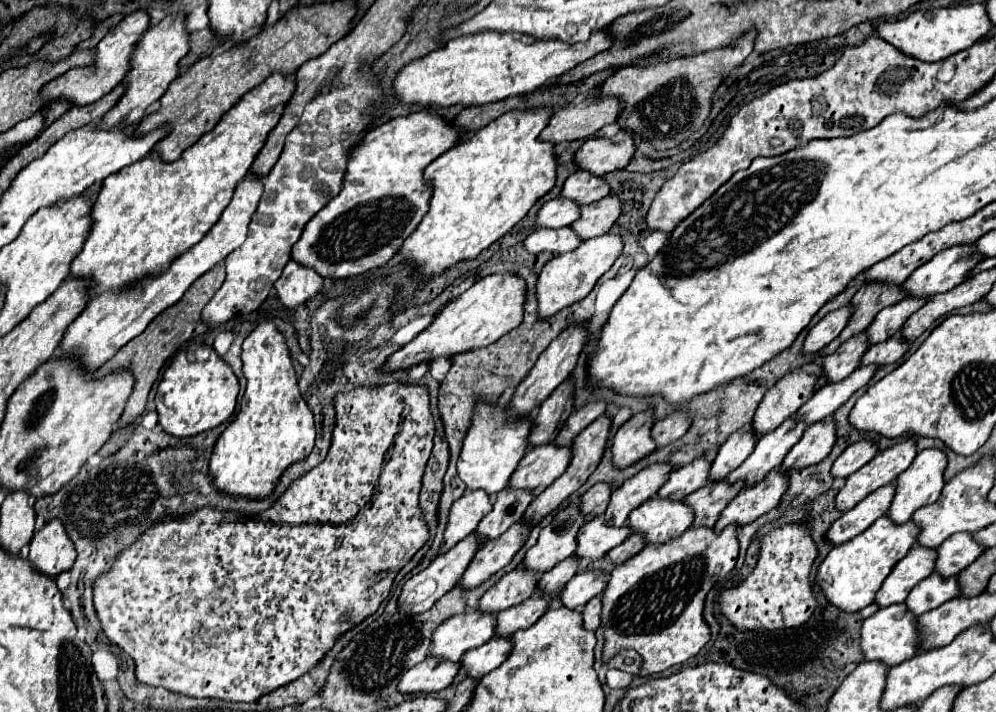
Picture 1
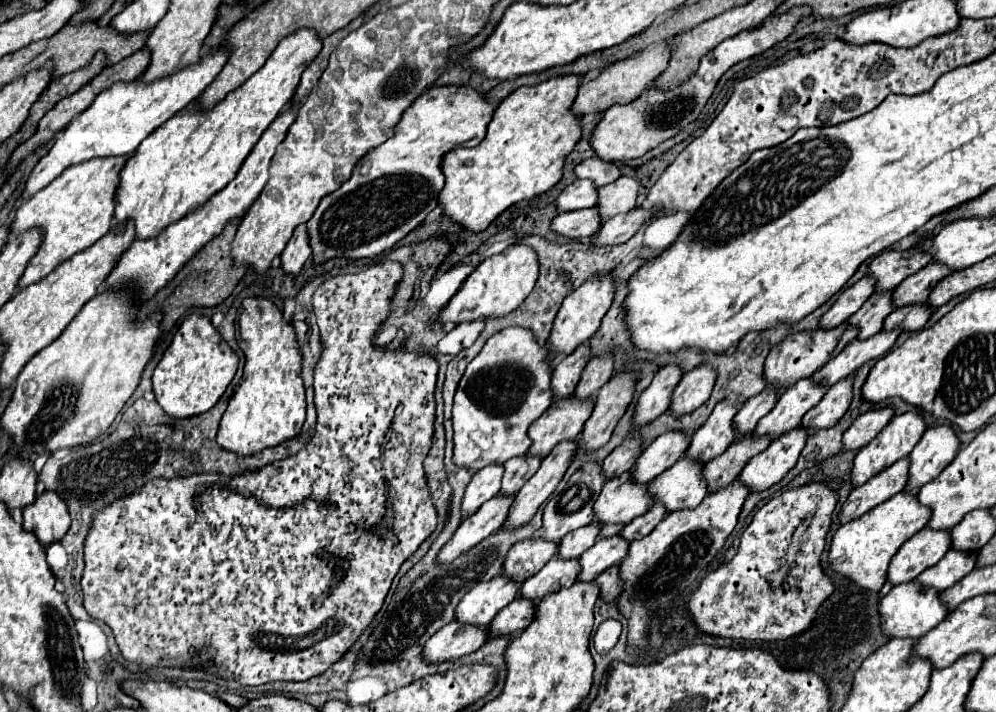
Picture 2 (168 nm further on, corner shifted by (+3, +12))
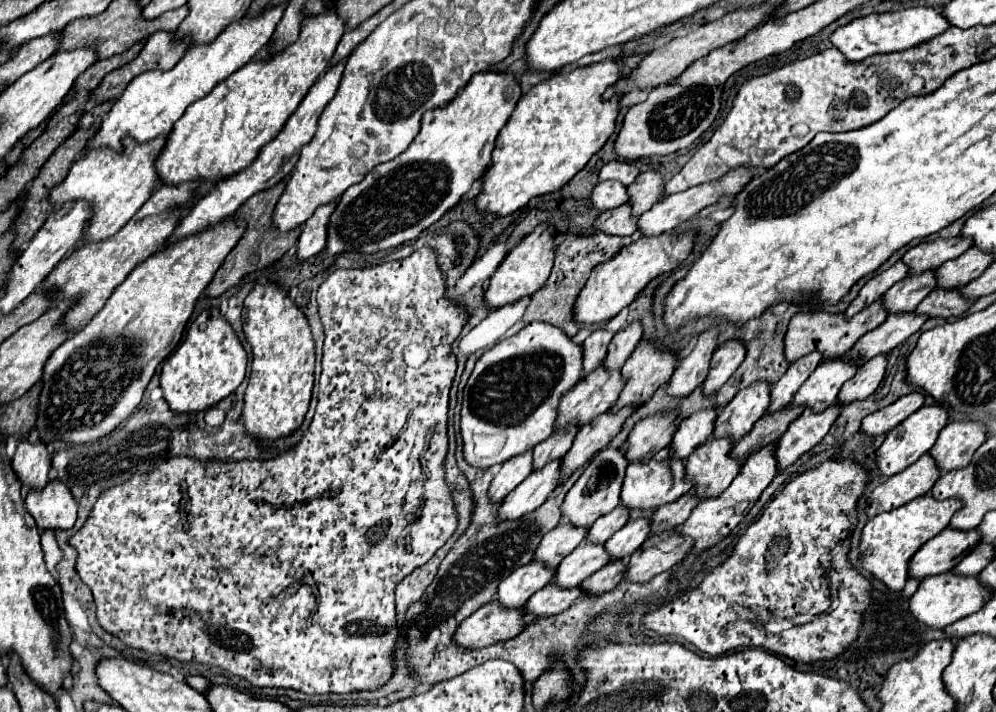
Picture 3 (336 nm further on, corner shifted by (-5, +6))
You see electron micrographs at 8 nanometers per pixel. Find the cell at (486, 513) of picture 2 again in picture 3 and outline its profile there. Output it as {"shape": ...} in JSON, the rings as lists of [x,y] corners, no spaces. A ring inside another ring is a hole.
{"shape":[[[560,460],[534,470],[520,486],[514,488],[504,500],[498,512],[498,520],[516,520],[526,512],[532,512],[544,504],[544,500],[560,484]]]}

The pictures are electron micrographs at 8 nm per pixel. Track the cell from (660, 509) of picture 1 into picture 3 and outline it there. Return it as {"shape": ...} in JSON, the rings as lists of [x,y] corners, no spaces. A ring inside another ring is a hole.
{"shape":[[[710,436],[686,460],[686,478],[694,480],[694,490],[702,500],[718,496],[740,472],[742,462],[730,456],[732,448],[732,438]]]}

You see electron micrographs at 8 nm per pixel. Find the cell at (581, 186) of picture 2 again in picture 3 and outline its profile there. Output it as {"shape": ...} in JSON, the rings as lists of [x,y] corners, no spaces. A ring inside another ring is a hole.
{"shape":[[[606,180],[598,184],[590,196],[596,210],[612,210],[628,202],[628,188],[616,180]]]}

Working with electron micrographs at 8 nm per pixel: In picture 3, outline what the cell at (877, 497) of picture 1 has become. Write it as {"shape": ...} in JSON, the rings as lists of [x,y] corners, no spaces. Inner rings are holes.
{"shape":[[[924,454],[918,462],[894,474],[870,494],[868,506],[866,506],[868,518],[874,518],[880,512],[888,512],[896,506],[902,506],[930,492],[938,476],[940,476],[940,468],[936,466],[934,458],[930,454]]]}

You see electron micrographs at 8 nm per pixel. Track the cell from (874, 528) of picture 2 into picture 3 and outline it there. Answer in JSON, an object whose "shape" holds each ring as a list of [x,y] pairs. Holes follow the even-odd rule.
{"shape":[[[924,494],[900,508],[874,516],[862,530],[860,550],[862,550],[864,568],[874,578],[882,580],[890,590],[900,592],[908,580],[910,558],[920,550],[922,544],[926,544],[930,538],[940,534],[950,524],[950,518],[954,516],[954,512],[958,512],[962,506],[964,504],[958,498],[936,500],[932,494]]]}

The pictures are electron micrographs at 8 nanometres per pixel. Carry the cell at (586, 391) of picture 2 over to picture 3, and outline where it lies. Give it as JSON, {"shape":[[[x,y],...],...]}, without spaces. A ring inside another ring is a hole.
{"shape":[[[634,320],[630,322],[626,328],[618,330],[610,342],[608,348],[608,356],[606,356],[606,366],[612,370],[618,370],[624,366],[624,362],[628,360],[628,356],[634,352],[636,344],[642,338],[642,322]]]}

